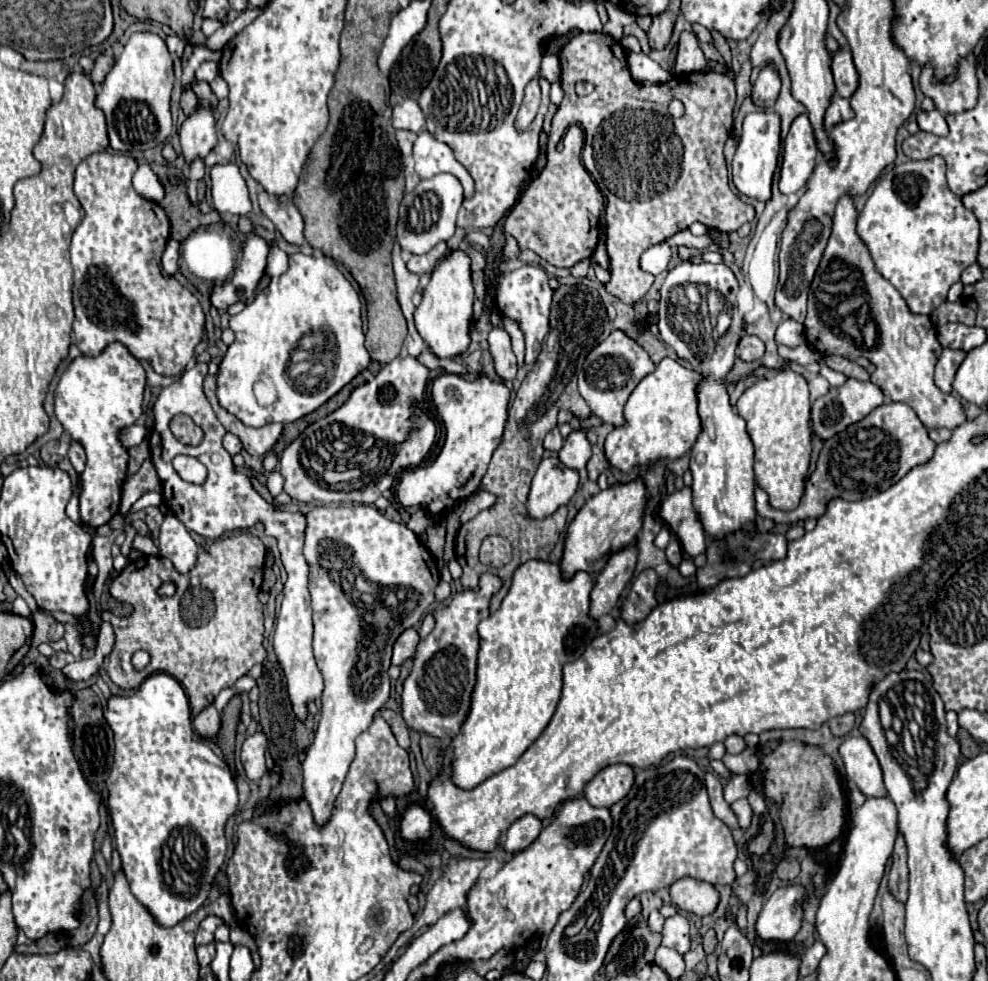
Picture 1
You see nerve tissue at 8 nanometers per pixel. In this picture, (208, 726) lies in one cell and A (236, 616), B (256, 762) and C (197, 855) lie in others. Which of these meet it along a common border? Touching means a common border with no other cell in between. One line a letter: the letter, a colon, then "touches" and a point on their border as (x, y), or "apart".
A: touches (202, 710)
B: apart
C: touches (191, 725)

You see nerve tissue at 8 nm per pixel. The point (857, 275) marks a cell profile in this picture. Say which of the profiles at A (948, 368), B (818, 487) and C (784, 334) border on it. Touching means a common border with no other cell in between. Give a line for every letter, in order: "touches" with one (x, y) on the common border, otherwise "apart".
A: touches (933, 375)
B: touches (913, 410)
C: touches (804, 331)

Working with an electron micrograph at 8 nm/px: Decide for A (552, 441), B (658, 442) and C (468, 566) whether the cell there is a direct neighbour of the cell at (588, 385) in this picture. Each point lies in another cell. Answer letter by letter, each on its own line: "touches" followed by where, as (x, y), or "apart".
A: apart
B: touches (630, 394)
C: touches (581, 368)

